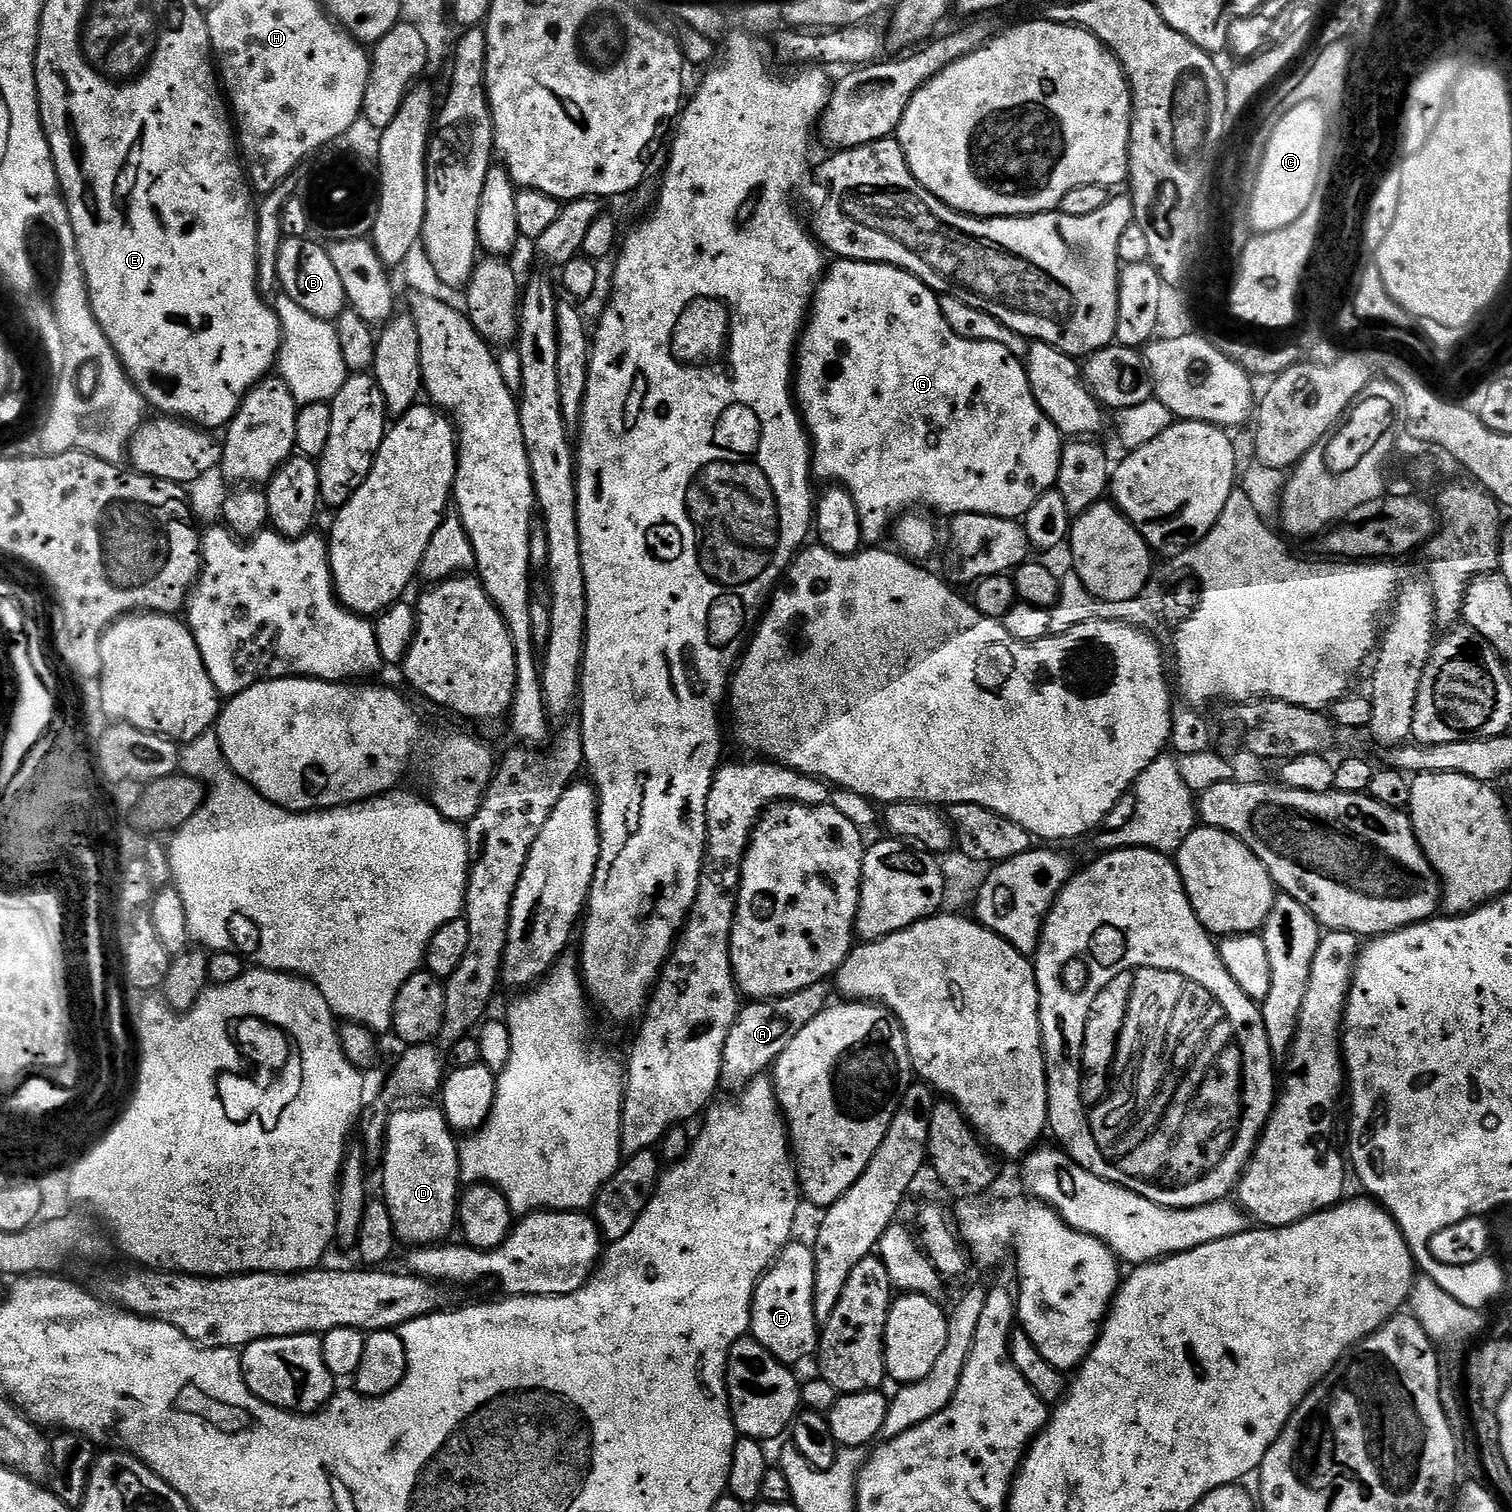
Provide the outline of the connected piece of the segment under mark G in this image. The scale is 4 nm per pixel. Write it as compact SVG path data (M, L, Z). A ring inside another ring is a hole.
M863 258L837 259L835 263L817 283L816 295L812 297L812 306L804 331L800 333L794 357L794 399L810 441L811 475L817 481L828 480L824 482L831 482L848 491L850 498L854 500L854 506L858 508L862 538L868 546L879 545L880 539L887 532L889 535L894 521L909 510L945 512L945 517L948 518L961 516L964 512L997 516L1007 520L1027 516L1030 506L1034 506L1034 502L1038 502L1042 494L1055 489L1062 437L1054 422L1046 418L1030 390L1025 361L998 342L971 340L954 334L954 330L950 330L950 322L946 322L942 314L940 296L906 270L896 268L892 264L869 264Z

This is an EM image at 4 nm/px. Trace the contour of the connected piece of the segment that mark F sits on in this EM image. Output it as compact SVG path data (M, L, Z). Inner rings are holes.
M789 1242L776 1255L775 1262L768 1267L763 1278L756 1283L752 1299L752 1326L750 1335L753 1340L766 1349L776 1360L789 1366L796 1366L807 1356L815 1357L818 1352L818 1325L814 1314L814 1282L816 1281L816 1253L804 1244Z

